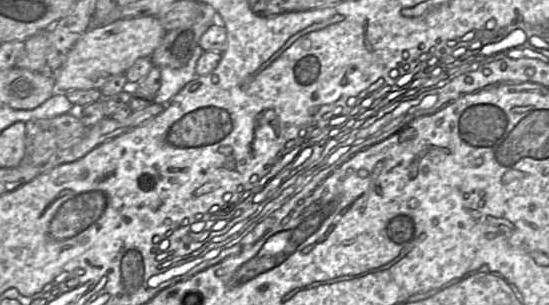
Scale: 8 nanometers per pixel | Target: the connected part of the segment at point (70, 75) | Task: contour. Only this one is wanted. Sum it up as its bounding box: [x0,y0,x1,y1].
[55,16,166,92]

